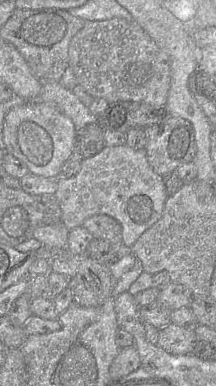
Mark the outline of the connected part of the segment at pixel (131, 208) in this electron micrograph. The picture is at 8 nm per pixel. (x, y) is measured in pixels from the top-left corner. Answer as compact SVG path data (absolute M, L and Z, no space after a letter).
M127 145L106 146L96 155L83 159L80 170L75 175L57 179L57 190L54 195L61 208L61 223L68 230L82 226L89 217L107 215L120 224L125 248L131 248L138 238L159 220L168 198L164 177L154 172L145 150L135 150Z

